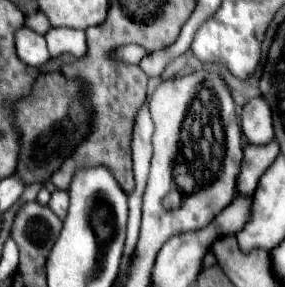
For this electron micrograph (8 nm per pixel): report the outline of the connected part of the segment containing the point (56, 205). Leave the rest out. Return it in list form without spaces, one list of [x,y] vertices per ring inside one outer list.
[[[53,190],[51,200],[49,200],[47,206],[63,220],[65,214],[67,214],[67,206],[69,206],[69,194],[65,190]]]

